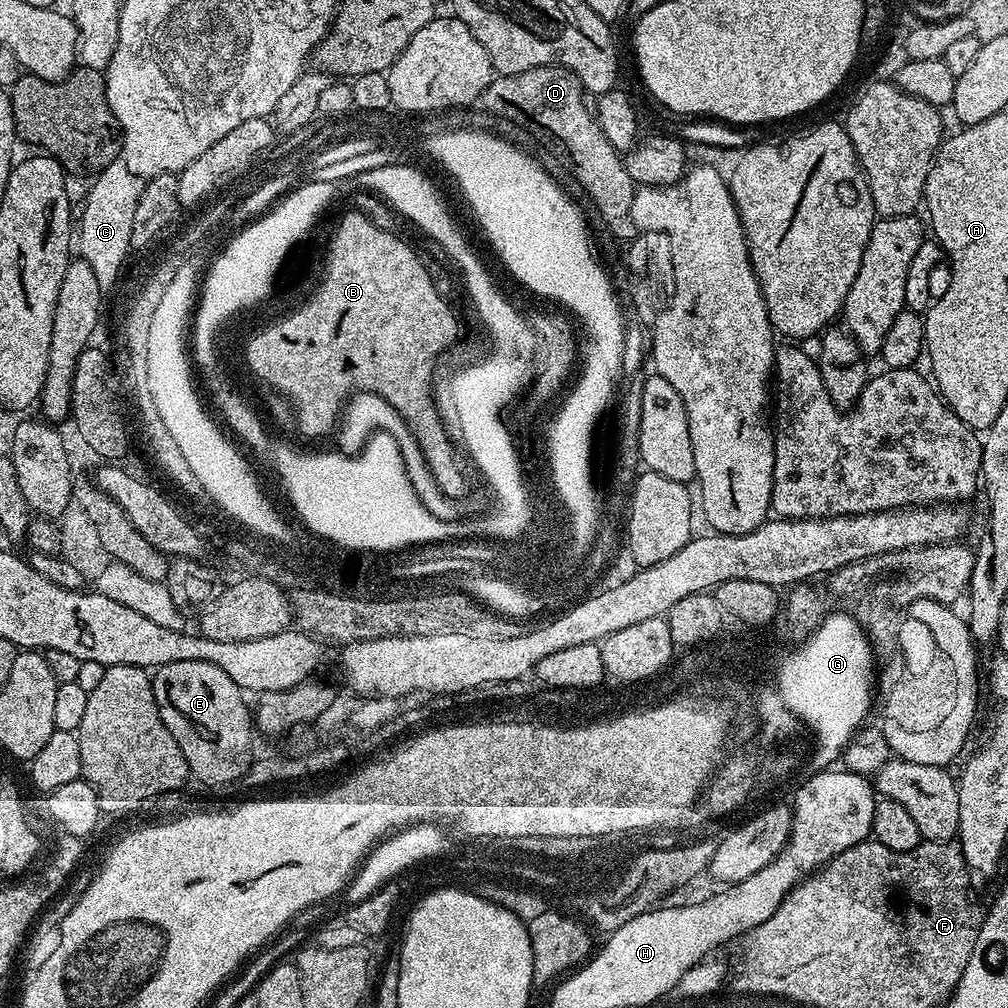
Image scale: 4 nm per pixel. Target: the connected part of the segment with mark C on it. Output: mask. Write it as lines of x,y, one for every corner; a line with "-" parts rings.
116,158
110,166
97,172
87,185
84,205
78,212
78,256
90,262
90,270
94,270
101,290
115,289
121,279
126,262
124,250
127,248
128,231
132,227
134,210
137,209
144,183
141,176
134,174
123,159

